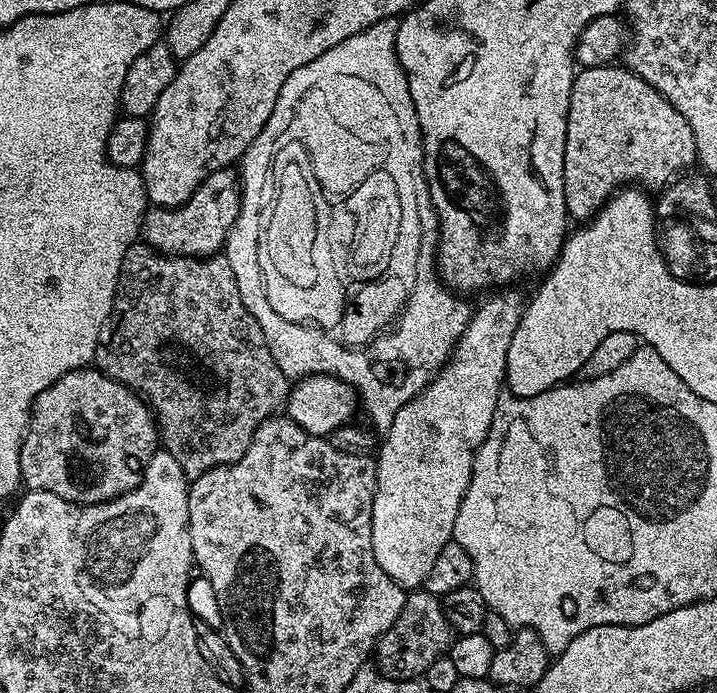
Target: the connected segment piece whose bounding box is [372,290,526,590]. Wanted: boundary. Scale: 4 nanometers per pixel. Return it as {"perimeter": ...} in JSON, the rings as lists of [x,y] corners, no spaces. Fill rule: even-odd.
{"perimeter":[[[500,290],[489,295],[492,297],[473,311],[448,363],[429,380],[422,391],[402,406],[402,410],[398,410],[398,414],[394,414],[394,422],[390,422],[383,433],[380,453],[375,453],[376,493],[372,515],[374,558],[378,558],[378,566],[390,574],[393,582],[405,590],[416,590],[423,585],[438,554],[442,554],[442,546],[452,540],[454,518],[458,518],[462,498],[470,486],[476,451],[488,437],[494,410],[505,387],[506,350],[510,350],[514,330],[518,330],[526,303],[525,297],[508,291],[512,290]]]}

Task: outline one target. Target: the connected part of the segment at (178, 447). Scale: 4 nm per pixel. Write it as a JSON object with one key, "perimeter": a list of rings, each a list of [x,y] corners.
{"perimeter":[[[137,242],[129,246],[126,254],[122,258],[122,270],[118,278],[118,286],[116,287],[116,297],[112,303],[112,315],[110,323],[106,328],[106,335],[101,339],[100,345],[96,348],[96,359],[94,361],[95,367],[99,368],[101,372],[105,372],[110,378],[114,378],[118,382],[122,382],[126,387],[133,388],[137,394],[148,401],[148,407],[152,409],[156,422],[158,425],[158,440],[162,445],[163,451],[174,454],[174,458],[178,458],[178,466],[182,466],[184,473],[190,478],[201,476],[206,470],[211,468],[220,468],[224,464],[233,464],[238,462],[238,458],[242,458],[242,454],[246,454],[246,450],[250,446],[250,442],[254,438],[254,430],[258,430],[258,426],[263,420],[268,420],[272,416],[277,415],[285,407],[290,391],[290,378],[288,375],[278,367],[278,362],[274,362],[274,354],[270,354],[270,346],[266,346],[266,334],[262,334],[262,326],[254,320],[254,317],[246,306],[242,304],[241,295],[238,294],[238,282],[234,278],[233,267],[224,254],[217,254],[215,256],[167,256],[164,252],[158,252],[155,248],[143,242]]]}

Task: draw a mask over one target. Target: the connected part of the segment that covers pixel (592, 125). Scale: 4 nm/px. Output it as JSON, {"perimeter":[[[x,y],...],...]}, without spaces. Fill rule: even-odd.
{"perimeter":[[[612,64],[577,71],[566,118],[564,155],[566,210],[573,221],[591,220],[608,197],[625,186],[663,190],[697,160],[696,139],[686,118],[650,82],[642,82],[629,68]]]}

